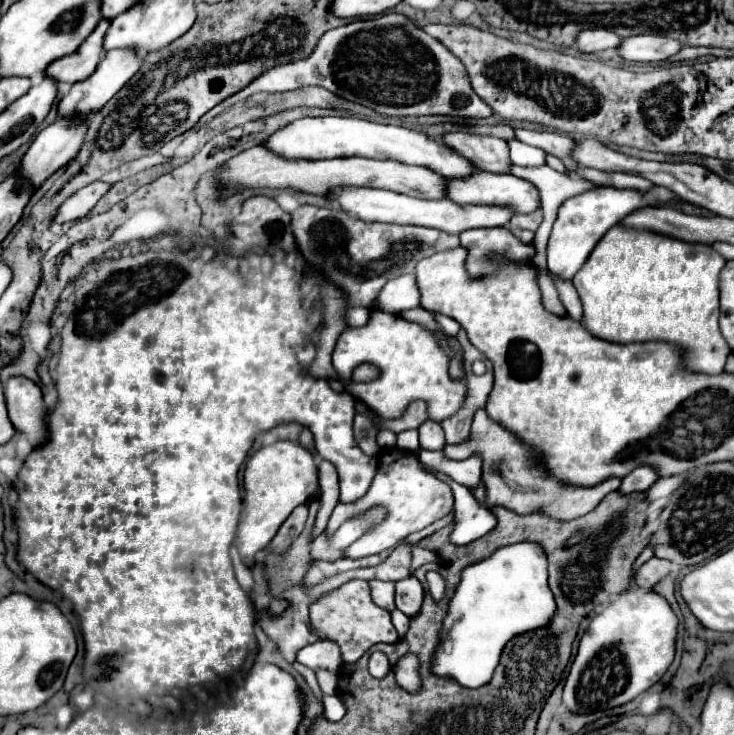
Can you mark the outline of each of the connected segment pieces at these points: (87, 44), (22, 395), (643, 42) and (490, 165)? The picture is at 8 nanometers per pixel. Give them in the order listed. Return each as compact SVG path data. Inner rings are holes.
M101 18L97 28L91 32L91 36L87 36L87 40L77 48L77 52L55 60L47 68L47 76L55 78L57 82L71 82L71 84L81 82L87 76L91 76L95 72L97 64L101 62L103 36L105 36L107 28L109 28L109 20Z
M13 376L5 382L5 400L9 420L15 430L27 434L33 446L41 446L43 440L47 440L47 408L43 404L39 386L23 376Z
M641 34L625 38L617 52L631 62L665 62L675 56L683 46L677 40L659 34Z
M449 132L443 134L443 142L455 148L467 160L471 160L479 170L493 174L509 172L509 148L507 142L501 138L471 132Z

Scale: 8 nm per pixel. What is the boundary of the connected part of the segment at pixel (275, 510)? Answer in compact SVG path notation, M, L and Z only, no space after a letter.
M279 440L271 446L263 446L255 452L245 468L245 496L239 519L239 528L234 539L241 560L251 566L255 562L255 552L263 550L275 536L283 520L299 504L307 504L319 492L315 458L297 442Z

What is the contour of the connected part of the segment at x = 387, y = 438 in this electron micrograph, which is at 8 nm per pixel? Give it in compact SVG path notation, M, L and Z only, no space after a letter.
M379 430L377 432L377 444L381 450L389 450L395 446L395 432L389 432L389 430Z

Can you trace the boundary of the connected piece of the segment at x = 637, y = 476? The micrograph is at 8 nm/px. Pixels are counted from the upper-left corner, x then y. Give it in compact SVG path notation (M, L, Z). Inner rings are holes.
M635 468L635 472L627 474L623 478L623 484L621 484L621 494L631 494L631 492L645 492L649 490L655 482L659 480L659 472L655 472L655 468Z

